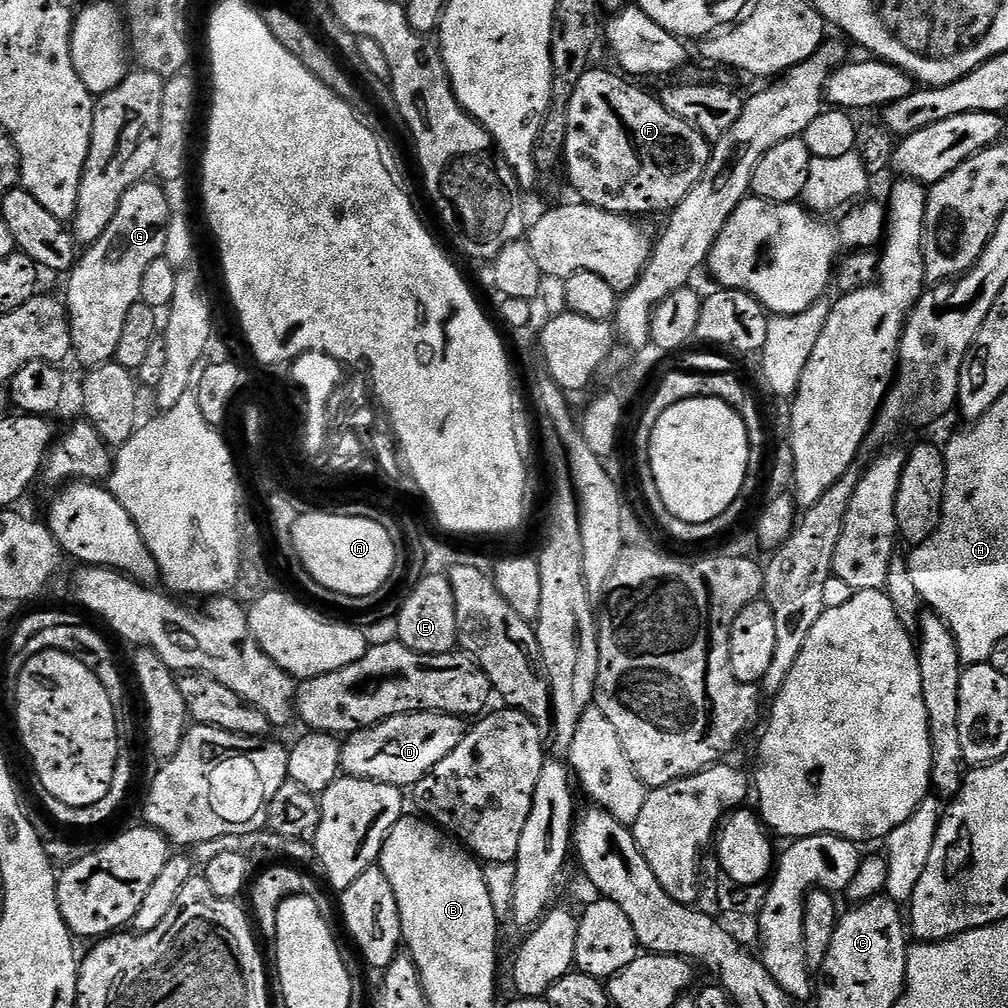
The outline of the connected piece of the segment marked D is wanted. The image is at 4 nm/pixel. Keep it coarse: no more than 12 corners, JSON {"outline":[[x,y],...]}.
{"outline":[[407,712],[351,733],[347,775],[404,790],[462,742],[469,725]]}

